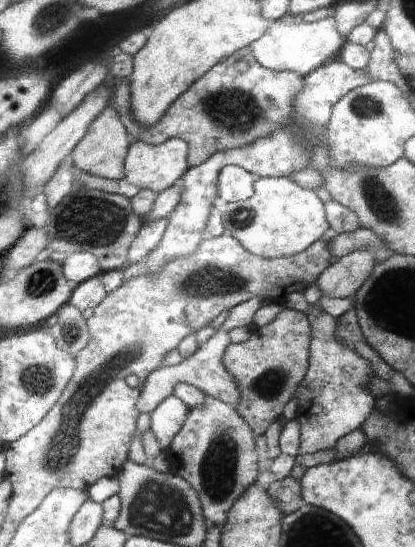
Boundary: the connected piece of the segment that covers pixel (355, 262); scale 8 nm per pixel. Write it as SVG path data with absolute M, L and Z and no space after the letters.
M356 251L347 257L334 260L318 279L321 297L354 297L376 266L374 257L366 251Z

